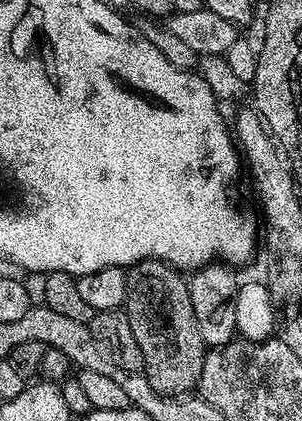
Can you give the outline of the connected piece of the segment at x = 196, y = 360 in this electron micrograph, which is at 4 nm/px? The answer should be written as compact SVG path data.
M138 261L129 266L124 312L132 323L132 335L144 351L144 375L157 393L186 395L197 386L208 346L200 339L187 278L163 261Z

